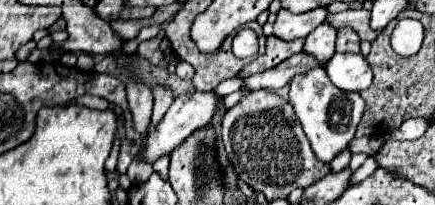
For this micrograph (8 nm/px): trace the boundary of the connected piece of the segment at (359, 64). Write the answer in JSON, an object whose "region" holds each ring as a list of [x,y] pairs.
{"region":[[[335,53],[325,67],[331,83],[341,91],[363,91],[369,87],[373,73],[363,55]]]}

